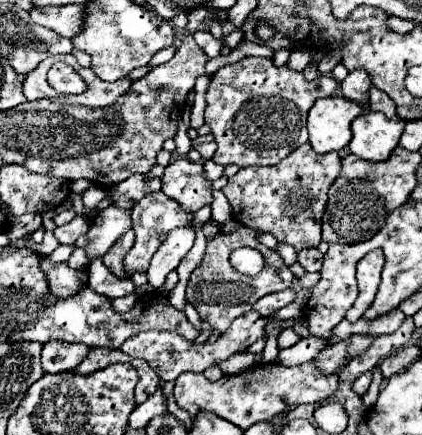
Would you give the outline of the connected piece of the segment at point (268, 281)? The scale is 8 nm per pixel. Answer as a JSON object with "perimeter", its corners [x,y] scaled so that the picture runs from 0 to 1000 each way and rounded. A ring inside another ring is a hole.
{"perimeter":[[[576,517],[576,522],[566,522],[547,536],[528,536],[528,531],[514,536],[505,549],[491,554],[491,577],[486,577],[481,600],[476,600],[472,614],[462,614],[462,623],[448,637],[443,692],[472,715],[476,733],[491,738],[519,770],[528,770],[543,756],[543,747],[552,743],[557,729],[595,715],[609,687],[618,687],[637,674],[671,669],[671,664],[690,660],[690,651],[699,641],[694,628],[685,623],[685,614],[675,609],[675,600],[666,595],[666,586],[656,577],[642,577],[628,563],[618,563],[609,554],[609,545],[614,545],[614,531],[604,531],[604,522],[585,522],[585,517]],[[557,568],[600,568],[614,582],[623,582],[628,614],[609,637],[585,637],[576,628],[562,628],[547,614],[543,582]]]}

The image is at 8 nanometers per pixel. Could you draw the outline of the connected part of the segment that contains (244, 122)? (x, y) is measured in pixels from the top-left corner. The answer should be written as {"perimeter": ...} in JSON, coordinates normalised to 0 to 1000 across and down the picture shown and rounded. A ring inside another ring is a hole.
{"perimeter":[[[581,131],[566,145],[533,149],[500,172],[500,191],[491,205],[491,246],[486,246],[486,283],[500,292],[509,310],[514,347],[505,370],[519,379],[557,375],[566,384],[590,379],[656,379],[704,338],[727,324],[727,260],[756,223],[784,223],[799,205],[799,186],[789,177],[751,177],[727,186],[718,168],[699,168],[671,154],[652,154],[637,131]]]}

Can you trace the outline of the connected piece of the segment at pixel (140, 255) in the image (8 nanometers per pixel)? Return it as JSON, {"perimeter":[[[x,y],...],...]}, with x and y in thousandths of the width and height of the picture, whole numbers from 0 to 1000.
{"perimeter":[[[372,439],[372,444],[353,444],[344,448],[310,485],[310,503],[315,503],[315,531],[320,531],[320,563],[310,568],[310,577],[296,586],[291,609],[296,609],[296,628],[310,637],[325,623],[348,623],[353,600],[363,591],[363,582],[372,577],[377,559],[396,545],[396,536],[405,526],[415,526],[419,517],[457,517],[457,494],[443,494],[424,480],[424,467],[400,457],[391,444]]]}

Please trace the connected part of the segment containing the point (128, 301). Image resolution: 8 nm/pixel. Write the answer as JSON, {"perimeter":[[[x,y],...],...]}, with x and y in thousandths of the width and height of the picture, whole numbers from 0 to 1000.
{"perimeter":[[[310,674],[310,678],[301,678],[301,683],[268,687],[263,701],[268,701],[268,715],[273,715],[273,720],[301,720],[301,715],[315,710],[320,692],[325,692],[325,674]]]}

